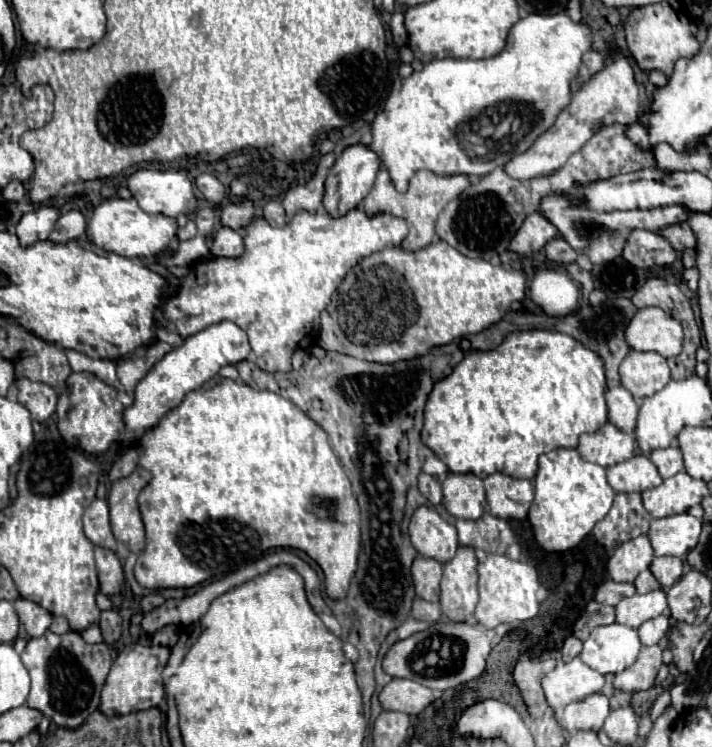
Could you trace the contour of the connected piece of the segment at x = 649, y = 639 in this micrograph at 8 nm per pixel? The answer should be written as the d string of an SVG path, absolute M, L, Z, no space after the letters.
M669 612L653 618L653 620L647 620L639 626L639 638L641 638L641 644L643 646L653 646L653 644L659 644L659 640L665 636L669 628Z

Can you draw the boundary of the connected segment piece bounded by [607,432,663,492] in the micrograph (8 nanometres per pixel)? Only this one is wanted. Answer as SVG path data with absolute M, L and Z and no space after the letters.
M634 432L631 436L635 438L633 458L607 468L607 482L615 492L643 492L663 482L657 466L640 449Z

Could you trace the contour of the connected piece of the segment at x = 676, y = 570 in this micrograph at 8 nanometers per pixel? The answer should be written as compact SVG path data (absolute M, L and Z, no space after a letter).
M661 556L651 562L651 572L659 580L661 588L667 592L683 574L683 560L675 556Z

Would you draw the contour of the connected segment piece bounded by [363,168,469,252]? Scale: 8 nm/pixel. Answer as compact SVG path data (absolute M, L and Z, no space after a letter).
M383 168L379 174L377 174L377 180L373 184L373 190L371 194L365 198L363 202L363 208L367 214L375 214L375 212L391 212L395 216L401 216L409 222L411 230L409 230L409 236L403 240L401 248L405 250L421 250L423 246L429 246L433 242L433 236L435 236L435 222L437 222L437 216L443 212L443 208L453 200L457 198L465 188L469 188L469 176L467 174L453 174L453 176L441 176L441 174L431 174L431 170L419 170L411 182L409 182L409 188L407 192L397 192L395 190L395 184L391 182L391 176L387 174L387 170Z

